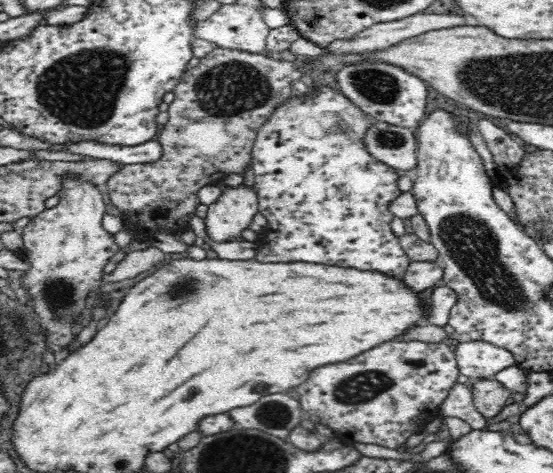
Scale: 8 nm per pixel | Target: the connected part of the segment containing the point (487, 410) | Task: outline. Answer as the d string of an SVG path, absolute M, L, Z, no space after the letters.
M491 378L474 380L471 390L475 408L488 420L497 417L509 397L508 389Z

